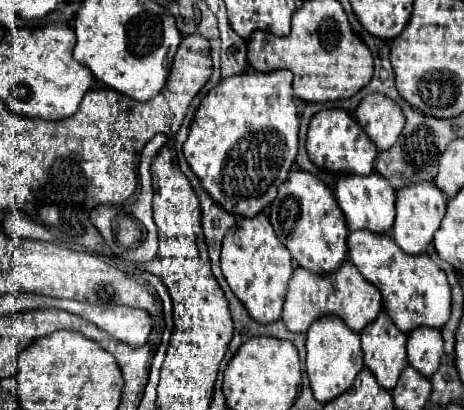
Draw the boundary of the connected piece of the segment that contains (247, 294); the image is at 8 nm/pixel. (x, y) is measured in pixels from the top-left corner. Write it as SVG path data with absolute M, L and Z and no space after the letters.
M260 213L254 219L240 219L234 227L230 227L222 239L220 267L230 289L242 301L254 321L272 323L280 319L292 275L292 259L286 247L278 243L266 215Z

